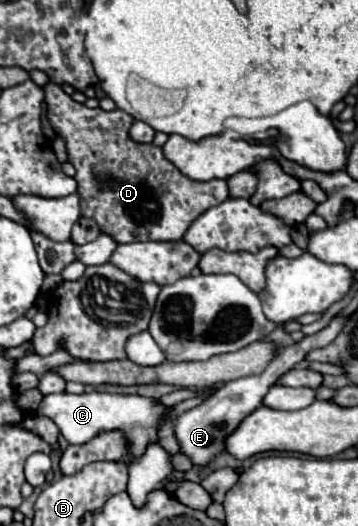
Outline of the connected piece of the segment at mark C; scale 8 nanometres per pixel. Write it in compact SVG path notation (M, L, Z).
M91 391L83 395L73 395L73 393L51 393L45 395L43 401L39 403L37 413L53 419L53 423L59 427L63 437L69 443L87 443L93 439L99 431L107 429L123 429L129 435L129 457L139 457L145 451L145 445L155 441L155 427L167 407L155 405L153 399L149 397L139 397L139 395L113 395L113 393L103 393L103 391Z

